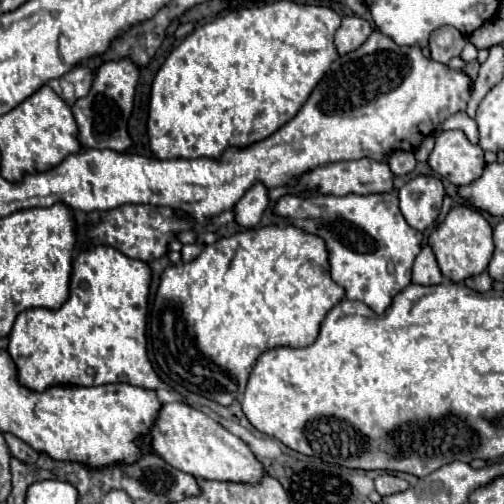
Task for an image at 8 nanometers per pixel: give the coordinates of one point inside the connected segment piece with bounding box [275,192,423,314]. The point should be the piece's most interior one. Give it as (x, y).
(371, 248)

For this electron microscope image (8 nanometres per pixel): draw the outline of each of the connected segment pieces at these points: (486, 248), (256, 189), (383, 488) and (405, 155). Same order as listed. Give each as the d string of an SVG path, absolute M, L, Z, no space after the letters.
M453 206L445 216L443 224L439 224L431 236L429 244L437 256L437 264L445 278L453 282L465 282L471 276L477 276L487 270L487 262L495 250L493 246L493 230L489 222L481 216L479 210L471 206Z
M257 182L251 186L251 190L245 192L245 196L235 204L235 220L241 226L253 228L259 224L265 208L269 204L269 188L263 186L263 182Z
M383 474L383 476L377 476L375 478L375 490L381 494L381 496L391 496L391 494L397 494L397 492L403 492L407 490L409 484L399 478L399 476L391 476L391 474Z
M395 152L389 160L389 168L391 168L393 176L397 176L397 178L403 178L409 172L413 172L415 164L417 164L417 160L415 160L413 152Z

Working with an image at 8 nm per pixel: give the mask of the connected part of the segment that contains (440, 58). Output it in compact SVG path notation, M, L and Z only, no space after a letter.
M441 26L429 38L431 58L437 60L437 62L447 64L451 58L455 58L455 56L461 54L465 42L467 42L467 38L459 30L455 30L451 26Z

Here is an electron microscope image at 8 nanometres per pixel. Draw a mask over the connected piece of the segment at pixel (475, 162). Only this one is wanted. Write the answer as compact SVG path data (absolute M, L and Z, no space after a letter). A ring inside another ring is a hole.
M447 130L435 140L427 164L435 176L463 186L481 176L485 160L483 150L471 144L461 130Z

